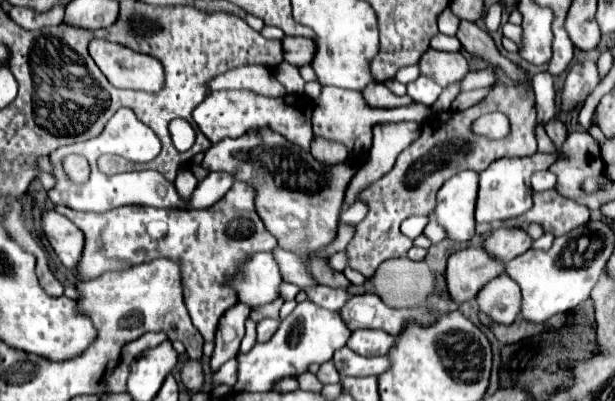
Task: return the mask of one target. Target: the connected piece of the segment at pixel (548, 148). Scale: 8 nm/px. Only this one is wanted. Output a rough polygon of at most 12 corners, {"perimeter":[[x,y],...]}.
{"perimeter":[[537,128],[539,152],[553,154],[555,144],[545,134],[545,128]]}

